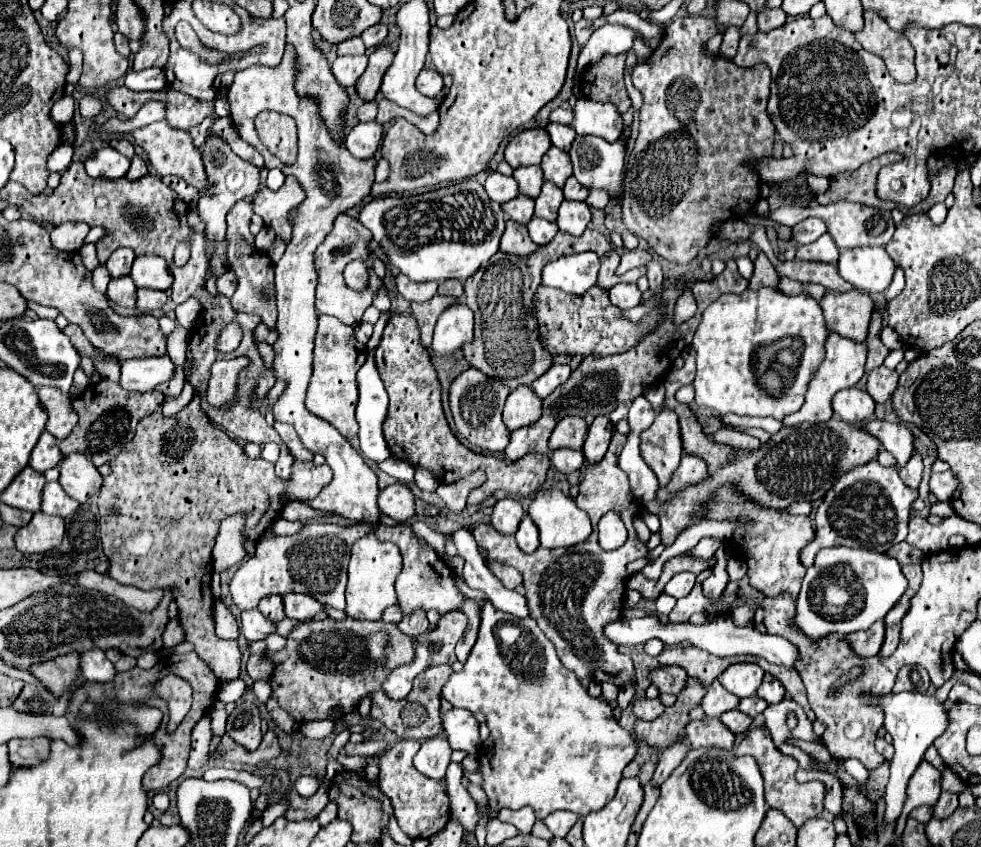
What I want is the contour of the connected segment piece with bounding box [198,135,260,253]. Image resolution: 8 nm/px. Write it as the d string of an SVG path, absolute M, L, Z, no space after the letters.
M208 135L200 151L202 151L202 159L204 159L204 171L208 175L208 191L204 191L200 195L198 211L200 211L202 221L206 223L206 235L208 235L206 251L212 253L214 245L220 243L226 235L226 213L234 207L234 203L256 193L258 183L260 183L260 169L242 161L228 147L228 143L224 143L224 139L220 139L218 135Z

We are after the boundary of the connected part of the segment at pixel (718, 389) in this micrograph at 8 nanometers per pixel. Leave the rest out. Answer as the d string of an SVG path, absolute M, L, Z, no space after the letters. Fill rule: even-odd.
M762 287L758 291L746 289L740 295L722 295L704 313L696 329L692 347L696 349L696 405L710 409L718 415L738 413L752 417L784 419L798 411L804 403L804 393L812 379L812 373L824 359L824 341L828 329L818 301L810 295L788 297L774 287ZM768 353L774 359L768 363Z

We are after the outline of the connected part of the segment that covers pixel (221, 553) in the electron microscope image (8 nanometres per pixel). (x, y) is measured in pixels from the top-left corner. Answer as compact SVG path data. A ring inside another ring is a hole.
M238 513L234 517L226 517L220 523L220 533L216 537L216 545L214 545L214 571L222 573L224 569L240 563L246 557L246 549L244 549L244 531L246 527L246 515Z

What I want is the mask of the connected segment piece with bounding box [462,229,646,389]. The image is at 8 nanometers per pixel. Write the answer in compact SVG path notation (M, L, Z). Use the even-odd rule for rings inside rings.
M586 229L584 235L580 237L572 237L560 231L552 239L552 243L540 247L528 257L512 257L508 253L498 251L484 267L480 267L480 271L476 271L464 283L466 305L474 311L474 341L462 347L466 361L472 367L484 371L486 375L500 379L510 389L516 389L520 385L532 385L534 379L538 379L544 371L548 371L552 365L552 355L544 347L544 343L540 343L538 319L534 315L534 295L538 291L542 267L546 263L556 261L566 255L582 253L582 251L594 251L600 257L600 270L596 285L604 291L610 291L619 283L636 283L642 275L646 275L645 265L626 272L624 278L614 275L620 263L620 255L608 243L608 239L594 229Z

